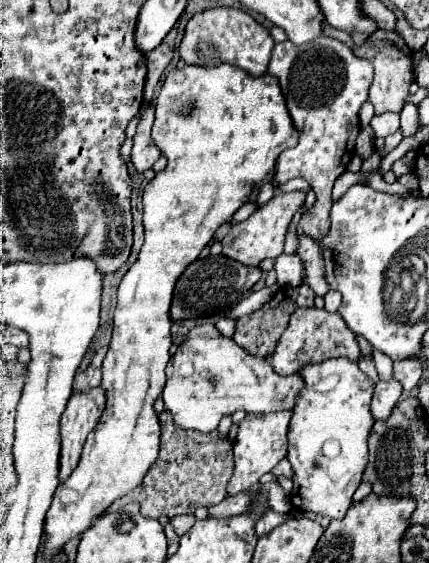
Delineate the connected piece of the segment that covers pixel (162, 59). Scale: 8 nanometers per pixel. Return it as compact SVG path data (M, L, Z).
M162 42L156 50L152 50L152 52L148 52L148 54L144 56L144 58L146 58L146 68L148 68L146 88L144 88L144 98L146 98L146 100L152 98L152 92L154 92L156 84L158 84L158 80L160 80L160 74L162 74L164 68L170 64L172 56L174 56L174 52L172 52L172 48L170 48L166 42Z

